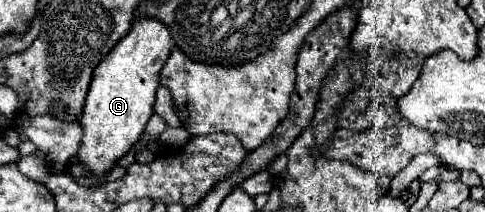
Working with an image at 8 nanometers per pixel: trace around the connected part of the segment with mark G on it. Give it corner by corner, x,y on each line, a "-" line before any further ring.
135,18
133,30
97,66
83,106
83,136
77,150
77,158
87,168
87,172
105,176
141,138
145,124
153,114
159,72
173,46
175,42
165,24
155,18

